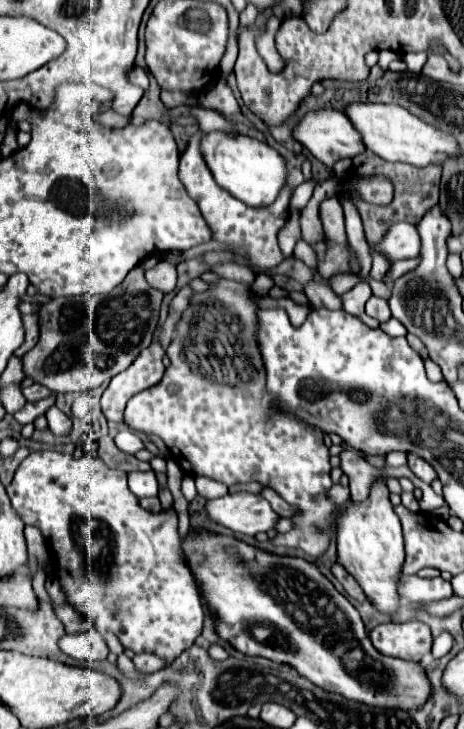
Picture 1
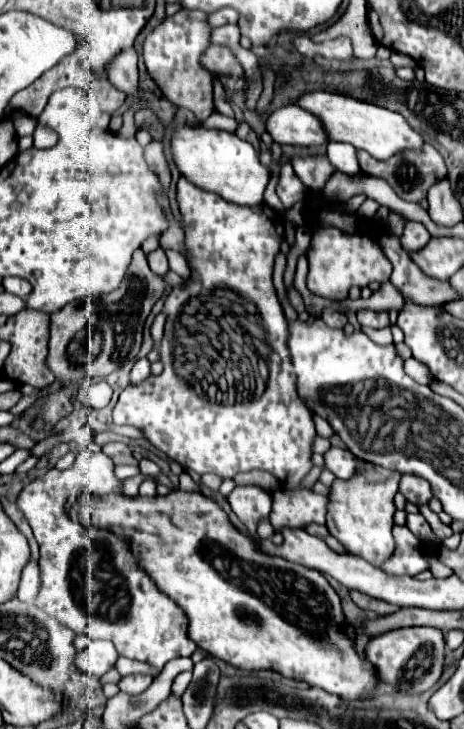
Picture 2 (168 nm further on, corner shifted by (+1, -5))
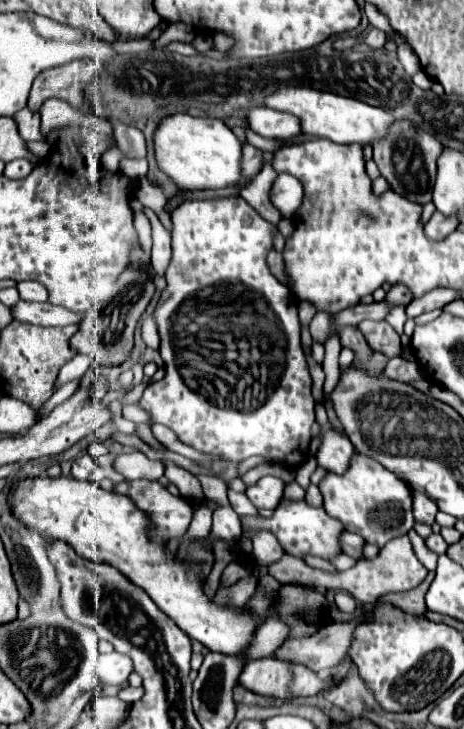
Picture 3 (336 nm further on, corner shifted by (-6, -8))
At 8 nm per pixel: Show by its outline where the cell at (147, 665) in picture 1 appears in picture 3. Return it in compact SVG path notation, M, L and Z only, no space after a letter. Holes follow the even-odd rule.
M123 686L123 688L119 690L119 698L121 698L123 702L127 702L127 704L133 704L133 702L137 702L141 696L143 696L143 688Z

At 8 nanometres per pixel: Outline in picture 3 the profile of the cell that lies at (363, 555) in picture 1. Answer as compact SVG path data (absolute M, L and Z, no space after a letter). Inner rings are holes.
M355 454L343 476L327 472L319 488L325 500L325 512L337 518L347 532L359 534L369 544L383 548L389 540L403 536L413 528L409 486L369 456Z

